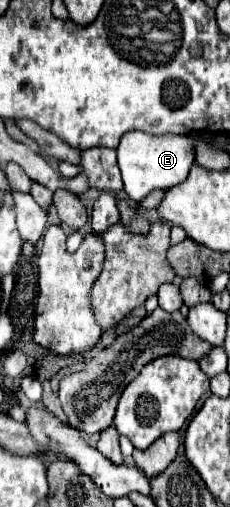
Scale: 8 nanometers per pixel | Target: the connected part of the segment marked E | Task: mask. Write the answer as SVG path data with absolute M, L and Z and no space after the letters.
M129 131L123 135L117 157L119 169L123 175L125 191L133 201L145 199L153 189L171 189L173 185L183 183L187 179L193 163L195 163L197 135L149 135L143 131Z

